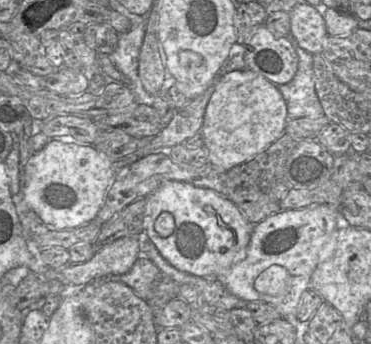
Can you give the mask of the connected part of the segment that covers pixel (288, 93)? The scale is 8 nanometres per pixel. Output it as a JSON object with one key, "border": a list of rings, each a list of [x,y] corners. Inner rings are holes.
{"border":[[[290,39],[298,55],[297,70],[290,82],[276,85],[286,102],[288,119],[323,117],[324,110],[315,90],[313,55]]]}

